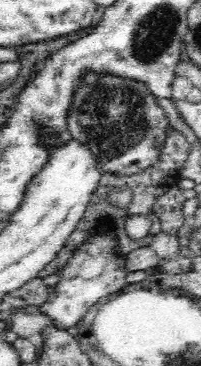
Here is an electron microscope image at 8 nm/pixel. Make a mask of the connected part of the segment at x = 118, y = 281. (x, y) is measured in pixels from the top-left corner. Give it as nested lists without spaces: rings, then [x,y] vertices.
[[[102,226],[99,228],[99,233],[91,235],[89,239],[83,243],[82,247],[79,247],[79,250],[75,251],[75,255],[73,255],[67,265],[59,271],[61,279],[55,285],[54,294],[49,294],[48,298],[39,306],[40,313],[50,319],[52,326],[56,327],[56,329],[66,330],[69,329],[69,327],[75,327],[89,311],[89,308],[95,302],[98,302],[101,297],[103,298],[105,295],[112,297],[114,294],[117,294],[118,291],[124,291],[125,287],[129,286],[125,280],[128,272],[126,270],[126,258],[116,255],[116,237],[114,237],[114,233],[112,233],[110,227],[111,226]]]

